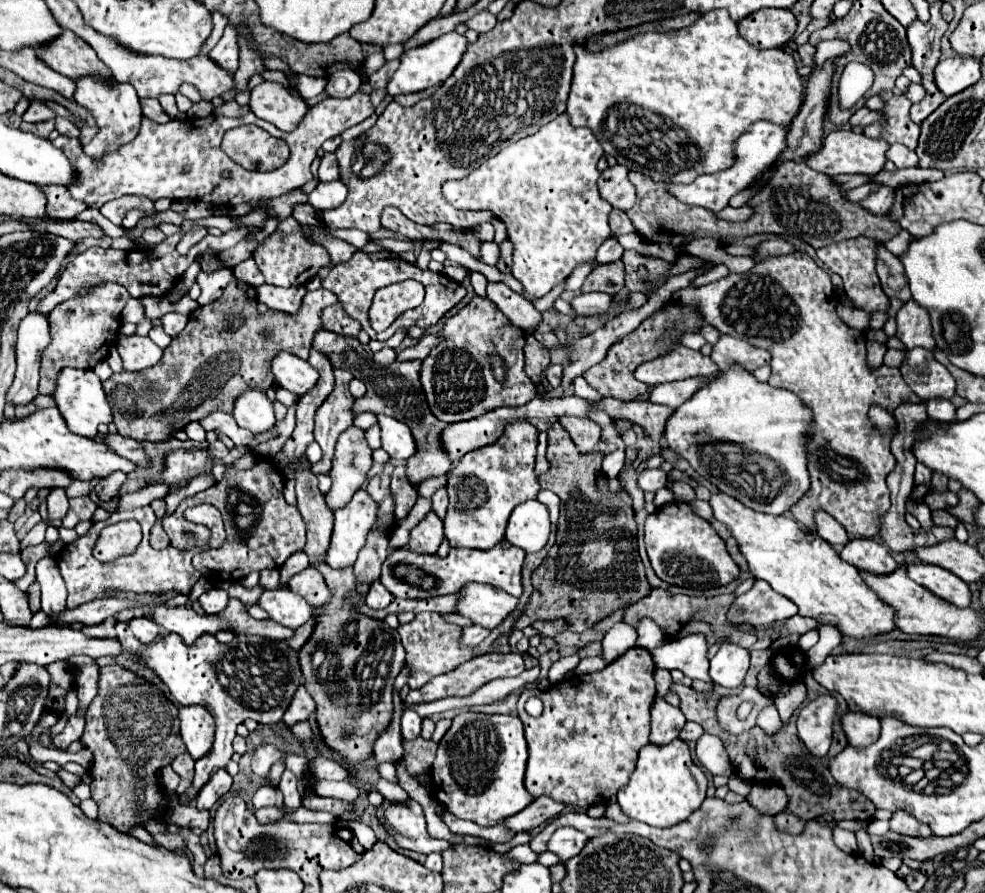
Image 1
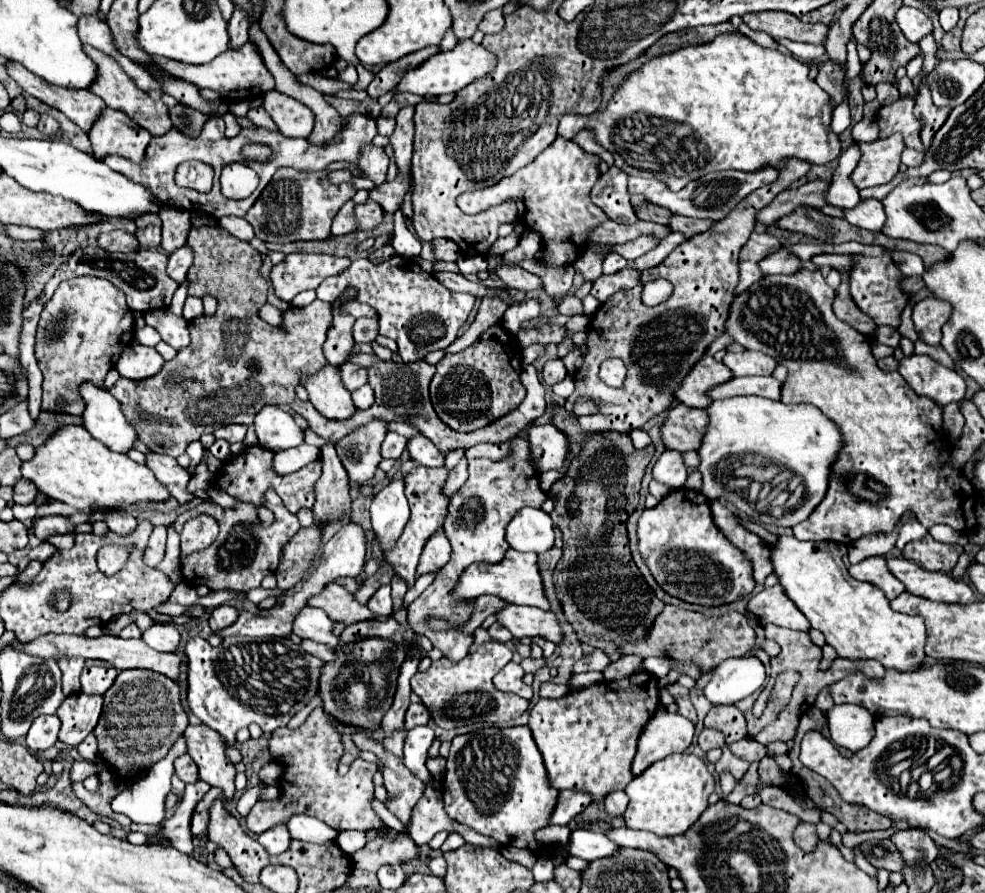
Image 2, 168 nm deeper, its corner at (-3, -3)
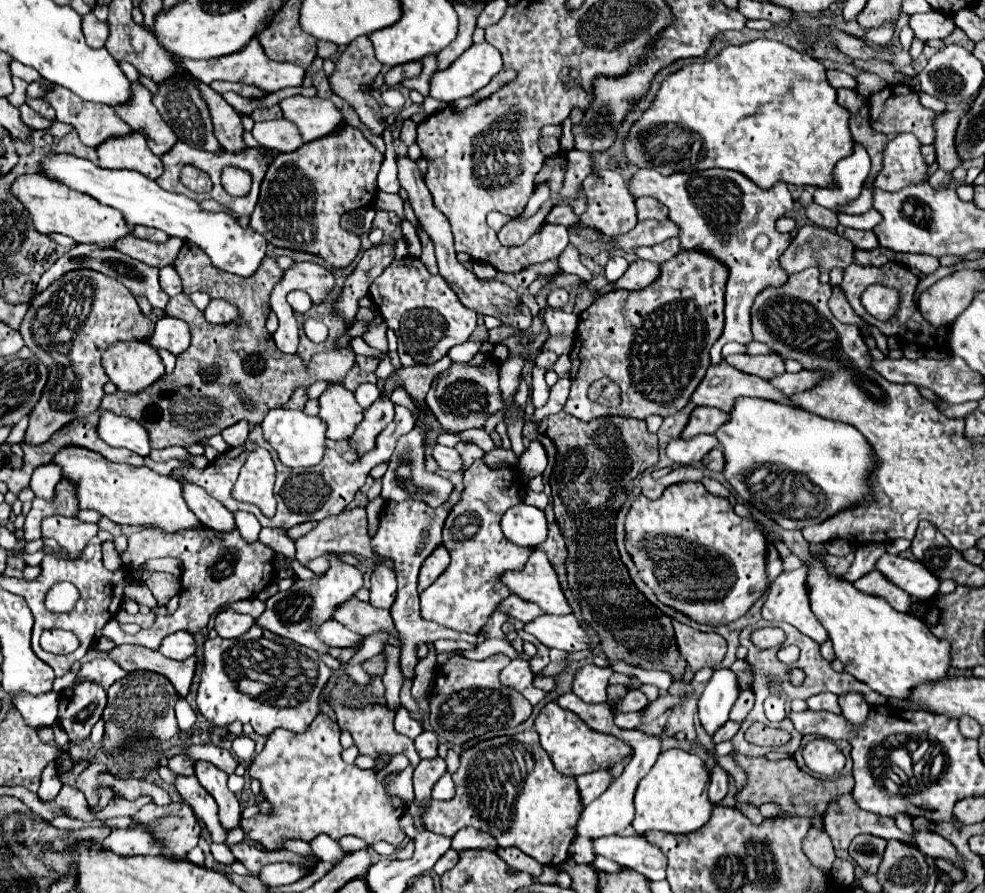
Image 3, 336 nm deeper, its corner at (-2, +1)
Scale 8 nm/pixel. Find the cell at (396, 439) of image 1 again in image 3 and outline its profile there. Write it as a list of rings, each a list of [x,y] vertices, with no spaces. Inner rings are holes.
[[[437,445],[437,447],[433,449],[433,457],[435,457],[435,461],[439,463],[439,467],[445,469],[445,471],[461,471],[461,469],[463,469],[461,455],[457,453],[455,447]]]

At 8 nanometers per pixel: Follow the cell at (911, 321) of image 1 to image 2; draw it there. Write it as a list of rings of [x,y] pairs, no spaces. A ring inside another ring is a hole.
[[[926,297],[914,305],[912,321],[914,329],[918,333],[918,339],[924,343],[938,347],[942,339],[942,325],[948,321],[952,313],[952,307],[946,305],[946,301],[940,301],[936,297]]]

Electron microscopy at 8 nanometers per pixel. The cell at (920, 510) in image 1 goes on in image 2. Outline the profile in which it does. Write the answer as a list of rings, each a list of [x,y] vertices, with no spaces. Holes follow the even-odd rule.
[[[934,525],[930,535],[936,541],[942,541],[942,543],[958,543],[958,545],[966,545],[968,543],[968,537],[962,537],[960,531],[956,531],[956,529],[948,527],[948,525]]]

